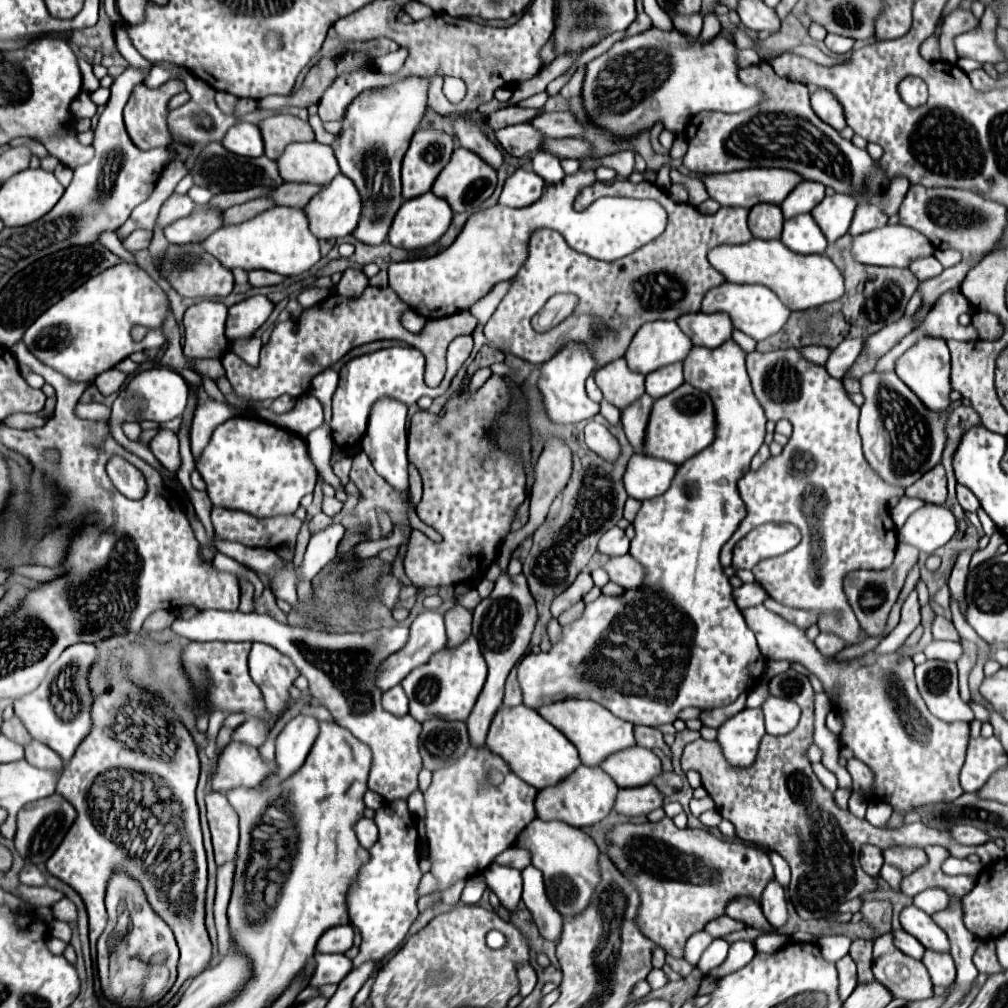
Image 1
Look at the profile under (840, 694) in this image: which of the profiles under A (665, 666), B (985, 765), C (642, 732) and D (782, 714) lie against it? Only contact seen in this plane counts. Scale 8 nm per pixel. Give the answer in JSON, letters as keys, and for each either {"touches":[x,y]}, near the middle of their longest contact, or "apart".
{"A":{"touches":[755,636]},"B":{"touches":[961,767]},"C":"apart","D":"apart"}

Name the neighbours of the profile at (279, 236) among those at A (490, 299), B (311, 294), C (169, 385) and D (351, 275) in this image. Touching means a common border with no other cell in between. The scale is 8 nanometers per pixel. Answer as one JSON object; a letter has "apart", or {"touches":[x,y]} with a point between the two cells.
{"A":"apart","B":"apart","C":"apart","D":"apart"}

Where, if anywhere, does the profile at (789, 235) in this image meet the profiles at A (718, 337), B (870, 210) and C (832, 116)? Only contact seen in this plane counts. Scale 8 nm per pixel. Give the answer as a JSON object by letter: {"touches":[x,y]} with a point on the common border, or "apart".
{"A":"apart","B":"apart","C":"apart"}

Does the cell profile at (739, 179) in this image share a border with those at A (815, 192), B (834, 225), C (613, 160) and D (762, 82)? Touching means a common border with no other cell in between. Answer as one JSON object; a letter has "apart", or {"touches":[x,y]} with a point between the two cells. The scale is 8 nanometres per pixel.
{"A":{"touches":[791,191]},"B":"apart","C":"apart","D":{"touches":[756,167]}}

